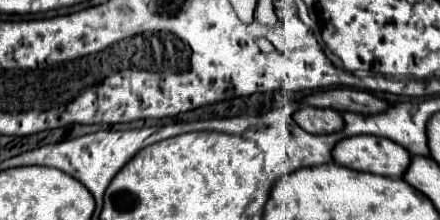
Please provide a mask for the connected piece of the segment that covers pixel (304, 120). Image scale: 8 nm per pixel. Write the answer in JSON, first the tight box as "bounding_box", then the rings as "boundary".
{"bounding_box":[293,106,343,134],"boundary":[[[301,106],[293,120],[311,134],[329,134],[343,128],[343,116],[341,112],[333,108],[315,108],[315,106]]]}

